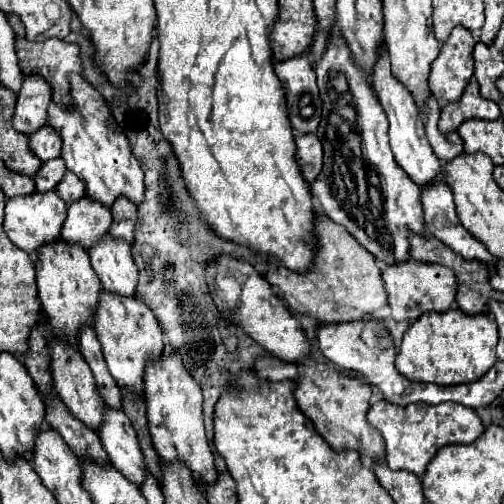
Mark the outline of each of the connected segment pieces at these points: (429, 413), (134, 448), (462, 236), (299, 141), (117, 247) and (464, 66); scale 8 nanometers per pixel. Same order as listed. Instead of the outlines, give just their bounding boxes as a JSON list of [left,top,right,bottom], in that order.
[[368,400,482,476],[98,406,144,488],[422,180,498,264],[296,134,322,182],[88,236,138,296],[430,26,476,102]]

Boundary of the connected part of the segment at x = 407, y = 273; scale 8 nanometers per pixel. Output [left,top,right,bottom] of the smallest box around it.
[382,264,458,322]

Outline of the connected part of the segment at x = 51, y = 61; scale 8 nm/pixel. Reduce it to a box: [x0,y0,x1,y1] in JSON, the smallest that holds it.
[8,16,82,108]

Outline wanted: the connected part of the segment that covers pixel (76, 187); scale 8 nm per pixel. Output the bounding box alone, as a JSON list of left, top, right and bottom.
[56,172,86,204]

